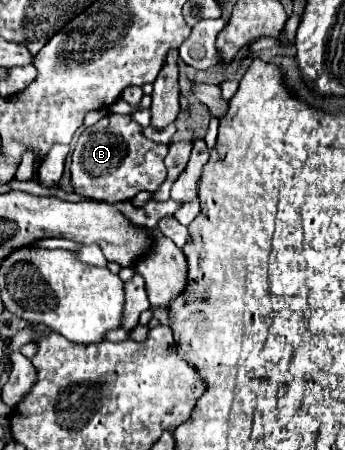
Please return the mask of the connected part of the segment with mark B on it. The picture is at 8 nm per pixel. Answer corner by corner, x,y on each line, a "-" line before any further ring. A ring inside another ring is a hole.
106,115
92,127
86,127
76,143
76,149
72,153
72,185
78,193
106,203
132,199
140,191
158,191
160,185
166,181
166,153
168,145
146,139
142,135
142,127
136,121
132,121
130,115

